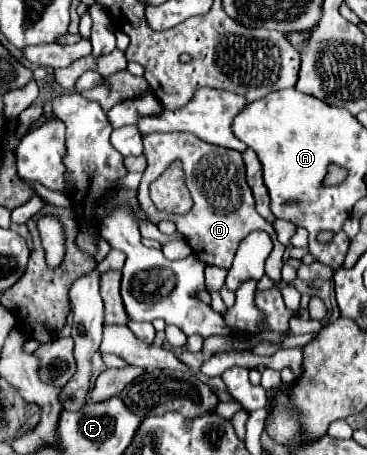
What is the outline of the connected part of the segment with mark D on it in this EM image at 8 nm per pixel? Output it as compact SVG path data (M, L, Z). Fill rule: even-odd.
M148 133L148 135L144 135L144 157L146 157L148 167L138 185L138 201L146 215L168 215L168 219L176 225L178 233L182 233L186 237L194 255L204 265L218 265L224 269L230 267L230 263L234 259L234 251L238 249L238 243L248 233L266 231L274 245L272 253L266 259L266 275L272 281L280 281L284 245L276 239L274 227L270 223L266 223L266 219L262 219L254 209L254 197L246 183L244 161L238 151L210 145L210 143L194 137L192 133ZM174 161L182 163L184 183L194 199L194 207L184 217L158 211L148 195L150 183L156 181Z

